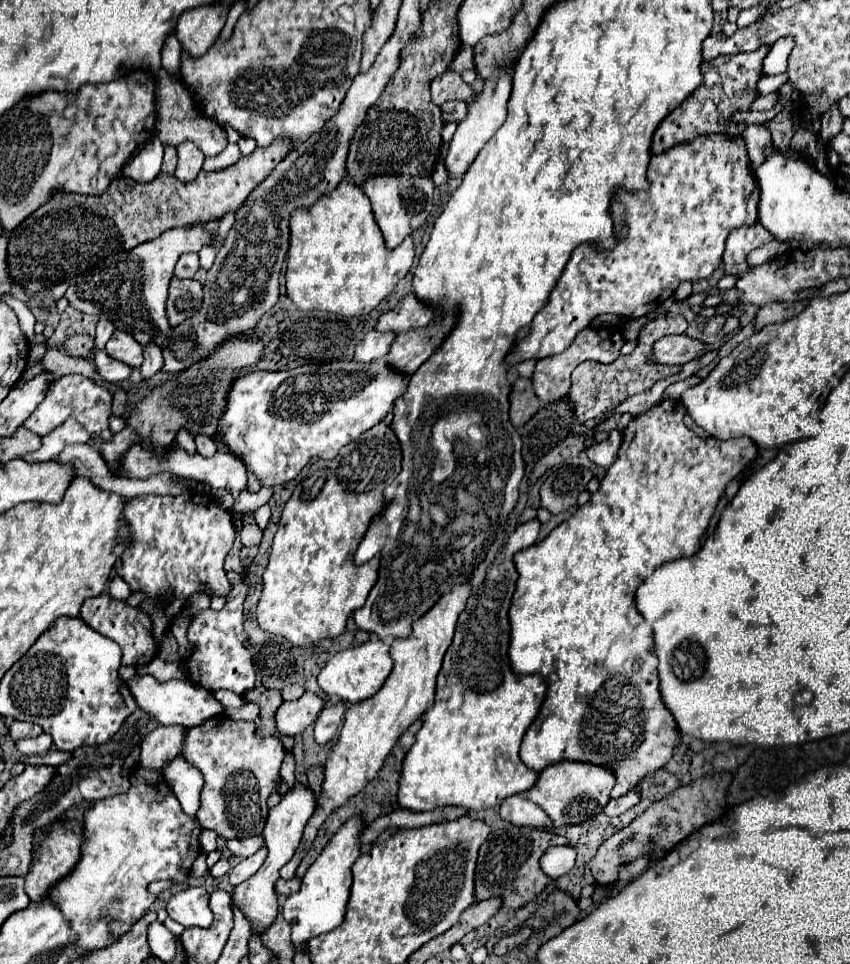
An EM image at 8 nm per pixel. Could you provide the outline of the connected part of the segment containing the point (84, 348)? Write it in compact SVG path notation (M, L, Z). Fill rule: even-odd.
M74 335L64 343L64 347L70 351L72 357L84 357L94 347L94 341L88 335Z

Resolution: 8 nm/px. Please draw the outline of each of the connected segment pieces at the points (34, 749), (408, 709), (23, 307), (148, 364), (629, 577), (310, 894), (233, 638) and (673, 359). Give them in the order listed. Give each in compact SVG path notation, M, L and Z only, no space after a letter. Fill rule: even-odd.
M42 733L34 739L20 739L16 741L16 749L22 753L22 755L42 755L50 749L52 745L52 737L48 733Z
M470 585L454 587L450 593L446 593L428 613L422 617L422 621L416 621L412 627L410 639L396 639L390 655L394 659L394 669L390 677L386 679L386 685L370 697L370 701L362 701L358 705L350 705L344 715L344 723L340 729L340 735L332 749L326 755L324 761L324 781L322 781L322 793L318 795L318 805L306 823L300 847L296 849L290 863L286 863L280 869L282 879L292 879L296 867L300 865L306 851L312 847L312 841L320 829L320 825L326 821L326 817L344 805L354 793L360 793L366 783L370 783L378 769L384 765L386 757L390 755L392 747L396 745L398 737L420 719L422 713L426 713L434 705L434 689L436 689L436 675L440 673L440 665L444 659L446 649L450 647L450 641L454 637L454 627L458 621L458 615L462 613L466 599L470 595Z
M7 293L4 296L6 303L10 308L12 308L12 310L16 313L19 319L22 333L24 333L24 336L28 340L31 340L35 336L34 331L34 326L36 324L35 316L24 302L17 300L12 296L9 296Z
M146 345L144 347L144 363L140 367L142 379L150 379L150 375L156 375L158 371L162 371L162 365L164 365L164 357L162 357L160 347Z
M666 399L666 401L660 401L656 407L652 407L650 411L646 411L644 415L638 415L624 429L624 441L622 441L622 447L618 451L618 461L608 469L606 477L600 483L600 489L592 495L592 499L586 505L582 505L572 517L568 517L562 525L558 525L544 541L516 553L516 557L514 557L514 565L518 571L518 583L516 583L512 603L510 603L510 647L508 647L510 667L514 673L540 673L548 683L548 693L546 693L546 699L542 703L542 709L540 709L538 717L534 719L534 723L530 725L528 733L524 735L524 741L520 747L520 759L528 769L532 769L536 773L542 773L548 765L554 765L558 761L578 761L578 763L604 765L606 769L610 769L616 775L614 799L626 795L634 787L640 787L640 783L646 777L650 777L658 769L662 769L672 759L674 747L680 745L680 741L682 741L682 733L678 731L676 721L670 715L670 711L666 709L666 705L662 703L662 697L658 691L658 673L656 673L658 659L650 651L654 645L652 643L652 631L646 631L644 619L640 617L640 613L634 607L634 591L642 585L642 581L650 573L654 573L666 561L682 559L682 557L690 557L690 555L698 553L698 549L702 545L702 537L706 535L706 529L710 525L710 519L714 517L716 505L718 505L724 489L728 487L730 481L738 479L748 465L752 465L758 459L758 447L754 441L750 441L750 437L736 437L736 439L728 439L728 441L720 441L714 437L700 439L696 433L692 433L684 425L684 421L682 421L684 413L686 413L686 409L680 401Z
M354 815L346 821L342 829L328 841L324 851L318 855L318 859L312 863L312 867L306 871L300 891L290 895L282 905L282 915L292 927L292 943L302 945L308 939L328 933L330 929L338 927L346 913L346 903L350 895L352 885L352 865L360 857L360 835L366 829L364 817Z
M246 565L240 579L232 583L232 589L226 595L226 603L220 611L204 609L192 615L192 623L188 627L188 643L192 645L192 653L184 659L184 669L186 669L190 683L200 685L208 691L230 689L238 695L254 687L256 673L252 665L252 655L244 647L244 641L246 641L244 603L246 603L250 589L252 589L252 583L248 579L248 565Z
M666 335L654 343L654 361L666 365L684 365L692 359L698 359L712 347L700 339L688 335Z

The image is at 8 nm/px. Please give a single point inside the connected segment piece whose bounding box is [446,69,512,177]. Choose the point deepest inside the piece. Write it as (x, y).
(487, 113)

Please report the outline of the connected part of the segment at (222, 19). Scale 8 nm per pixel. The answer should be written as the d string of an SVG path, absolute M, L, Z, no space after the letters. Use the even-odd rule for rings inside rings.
M202 5L182 13L176 27L182 51L190 57L202 57L218 39L226 23L228 9L228 5Z

